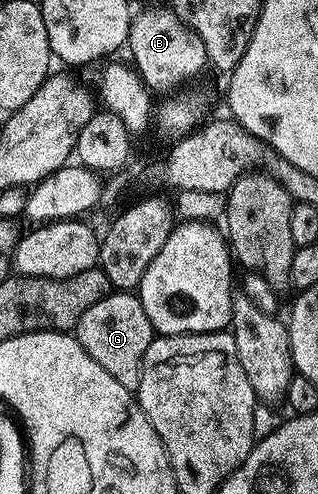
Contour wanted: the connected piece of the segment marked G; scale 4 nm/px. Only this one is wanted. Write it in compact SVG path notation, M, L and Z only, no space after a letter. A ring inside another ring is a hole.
M112 291L101 303L93 303L85 315L75 324L74 336L79 338L81 347L89 351L121 387L135 391L141 383L141 371L145 351L149 351L149 343L153 340L153 330L149 323L149 315L145 315L145 307L138 296L131 291Z

